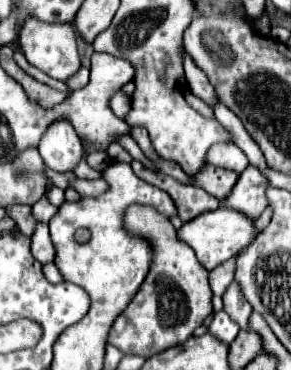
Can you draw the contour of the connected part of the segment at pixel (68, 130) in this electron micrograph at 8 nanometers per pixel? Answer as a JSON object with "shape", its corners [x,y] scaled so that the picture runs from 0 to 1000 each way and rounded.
{"shape":[[[189,324],[134,384],[134,416],[162,454],[189,465],[244,465],[285,427],[285,400],[258,346],[230,324]]]}

